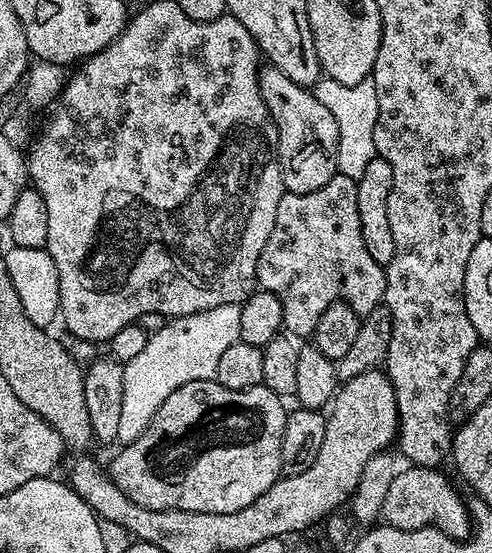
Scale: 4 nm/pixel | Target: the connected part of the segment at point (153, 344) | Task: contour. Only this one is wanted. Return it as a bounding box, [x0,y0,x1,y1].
[117,304,240,444]

